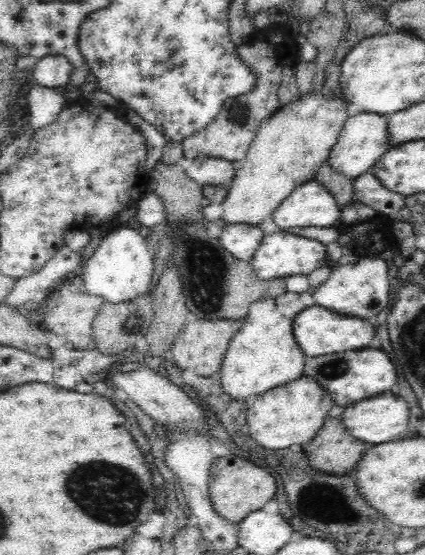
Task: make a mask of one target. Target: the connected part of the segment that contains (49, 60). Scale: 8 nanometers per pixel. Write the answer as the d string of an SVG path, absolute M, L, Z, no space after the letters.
M45 55L30 69L30 80L56 90L57 87L67 85L72 72L72 65L64 56Z

